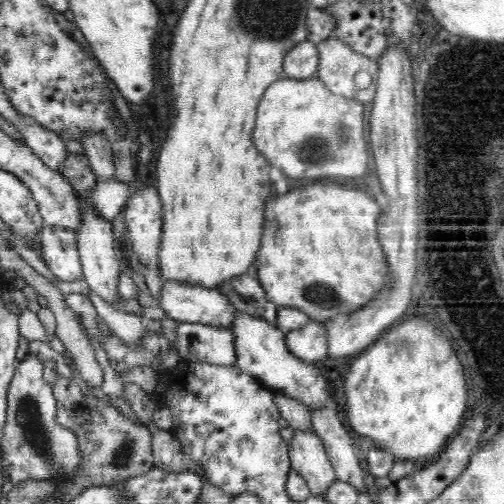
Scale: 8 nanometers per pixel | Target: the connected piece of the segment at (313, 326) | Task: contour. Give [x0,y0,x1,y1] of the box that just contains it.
[284,321,326,365]

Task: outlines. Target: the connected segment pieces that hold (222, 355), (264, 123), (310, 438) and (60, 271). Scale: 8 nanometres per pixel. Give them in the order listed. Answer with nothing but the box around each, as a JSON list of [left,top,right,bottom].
[[175,323,234,364],[252,78,370,182],[289,430,337,497],[41,224,85,282]]

